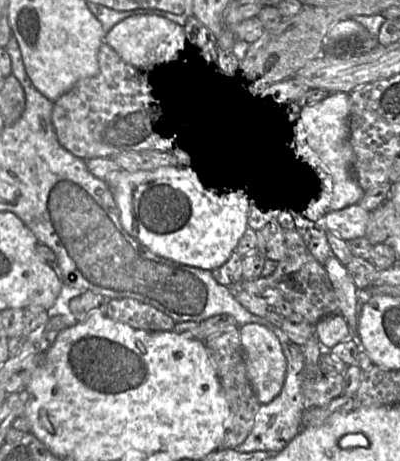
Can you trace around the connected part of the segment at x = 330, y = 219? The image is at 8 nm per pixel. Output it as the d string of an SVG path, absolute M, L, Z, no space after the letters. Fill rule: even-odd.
M359 203L354 204L328 213L323 219L323 225L327 231L337 234L343 240L352 241L366 236L370 213Z

